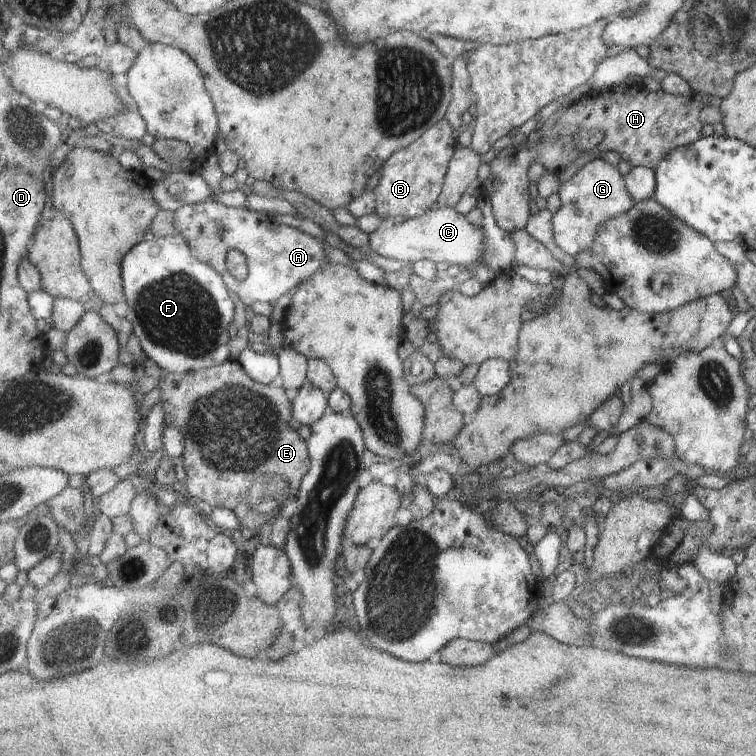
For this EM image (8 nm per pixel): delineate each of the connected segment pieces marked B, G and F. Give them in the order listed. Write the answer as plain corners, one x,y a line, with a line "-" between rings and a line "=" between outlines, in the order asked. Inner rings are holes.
445,118
432,126
418,141
398,150
385,161
372,190
375,198
374,214
380,220
393,219
399,215
413,219
435,205
443,188
447,166
458,148
456,140
453,140
453,129
=
605,158
587,163
566,183
560,185
558,193
562,205
552,215
554,242
573,256
587,250
596,241
598,228
609,218
627,212
633,201
616,166
612,166
=
181,235
148,237
130,250
122,262
122,277
128,304
126,319
132,323
133,334
138,338
147,358
160,369
185,374
222,365
229,360
229,326
236,317
237,302
231,300
226,280
209,263
194,257
186,238

